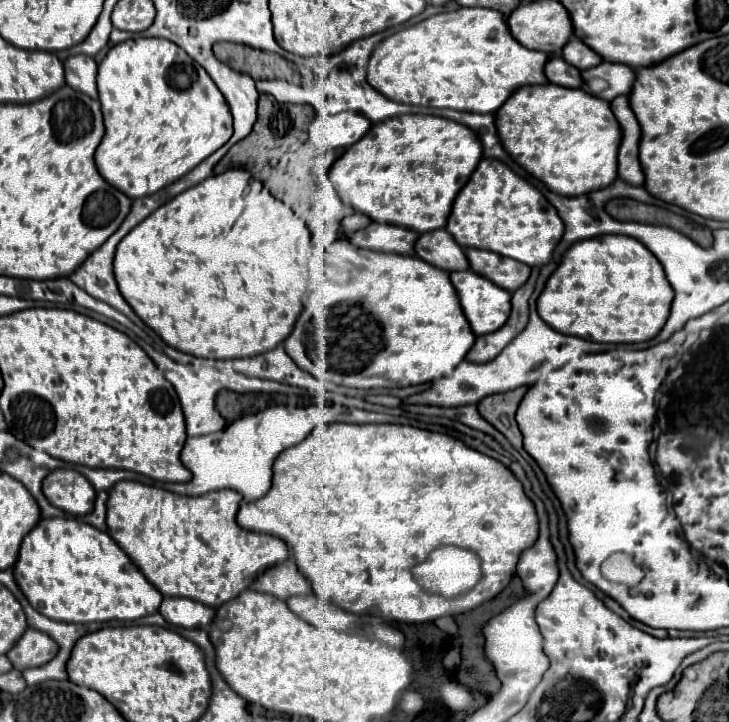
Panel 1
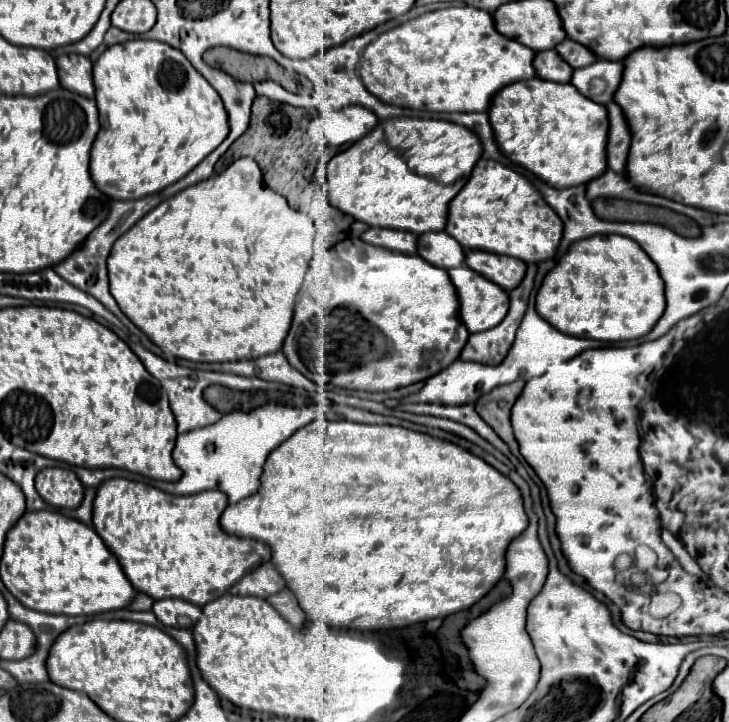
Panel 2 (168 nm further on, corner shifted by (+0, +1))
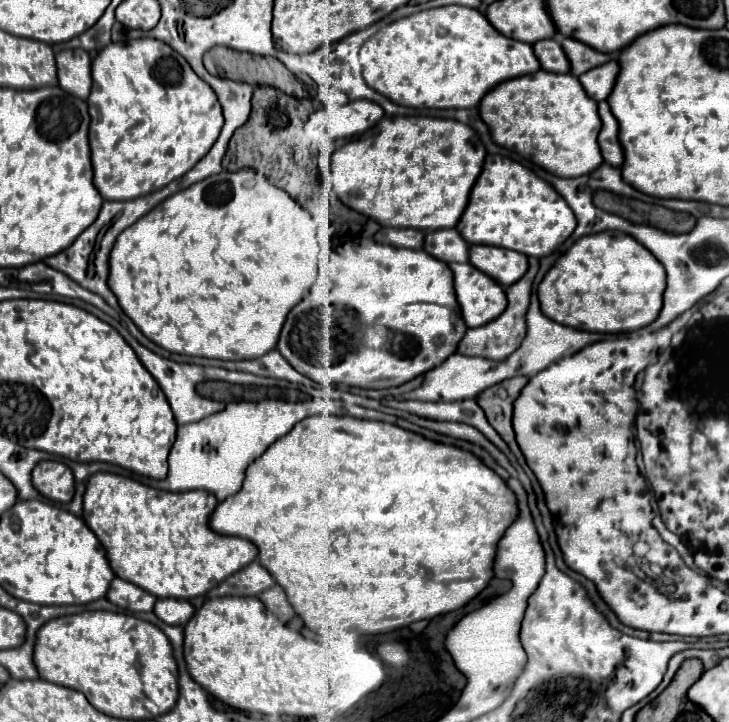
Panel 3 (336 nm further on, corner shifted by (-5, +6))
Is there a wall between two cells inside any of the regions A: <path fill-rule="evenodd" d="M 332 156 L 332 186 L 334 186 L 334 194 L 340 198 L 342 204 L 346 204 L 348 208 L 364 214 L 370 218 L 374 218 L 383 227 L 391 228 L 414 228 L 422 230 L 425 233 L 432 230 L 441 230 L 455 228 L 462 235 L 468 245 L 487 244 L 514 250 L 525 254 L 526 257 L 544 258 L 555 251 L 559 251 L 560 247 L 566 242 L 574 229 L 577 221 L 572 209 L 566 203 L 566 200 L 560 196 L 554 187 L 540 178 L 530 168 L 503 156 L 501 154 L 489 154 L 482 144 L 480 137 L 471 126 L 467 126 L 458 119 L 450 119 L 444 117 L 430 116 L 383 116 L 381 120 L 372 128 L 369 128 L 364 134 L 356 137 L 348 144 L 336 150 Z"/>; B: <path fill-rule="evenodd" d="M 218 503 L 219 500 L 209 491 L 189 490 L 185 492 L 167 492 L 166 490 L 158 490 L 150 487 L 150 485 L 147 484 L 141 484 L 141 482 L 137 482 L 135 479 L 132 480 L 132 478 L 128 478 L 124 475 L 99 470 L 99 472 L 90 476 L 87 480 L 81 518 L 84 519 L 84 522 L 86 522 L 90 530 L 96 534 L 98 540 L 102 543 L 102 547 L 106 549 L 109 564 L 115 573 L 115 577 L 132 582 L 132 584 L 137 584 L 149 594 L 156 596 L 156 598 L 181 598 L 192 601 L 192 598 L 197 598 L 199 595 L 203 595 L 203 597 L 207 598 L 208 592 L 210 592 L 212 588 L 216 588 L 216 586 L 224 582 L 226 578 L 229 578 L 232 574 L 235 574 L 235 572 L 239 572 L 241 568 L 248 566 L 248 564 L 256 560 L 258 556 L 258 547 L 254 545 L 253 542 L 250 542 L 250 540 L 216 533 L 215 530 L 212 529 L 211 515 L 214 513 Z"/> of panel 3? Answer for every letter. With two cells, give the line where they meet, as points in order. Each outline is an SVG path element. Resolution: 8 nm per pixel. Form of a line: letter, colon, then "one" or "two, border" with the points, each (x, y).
A: two, border (487, 153), (484, 156), (480, 173), (470, 188), (467, 204), (455, 223), (455, 227)
B: one

